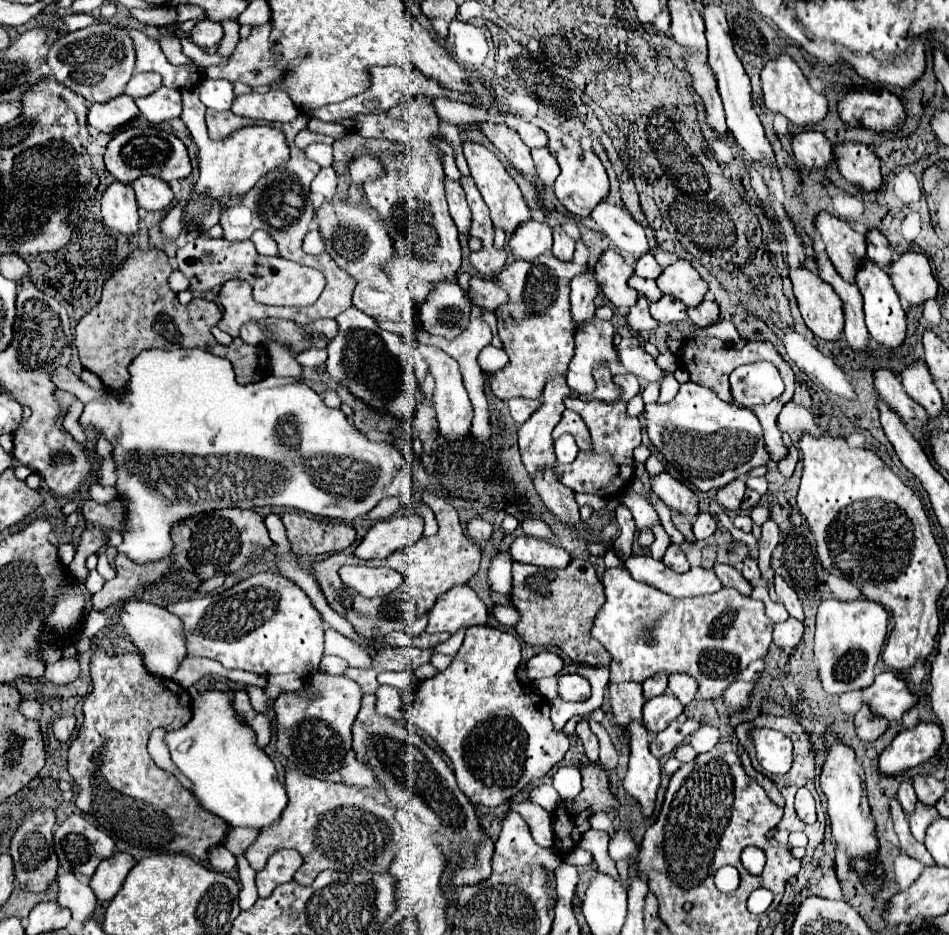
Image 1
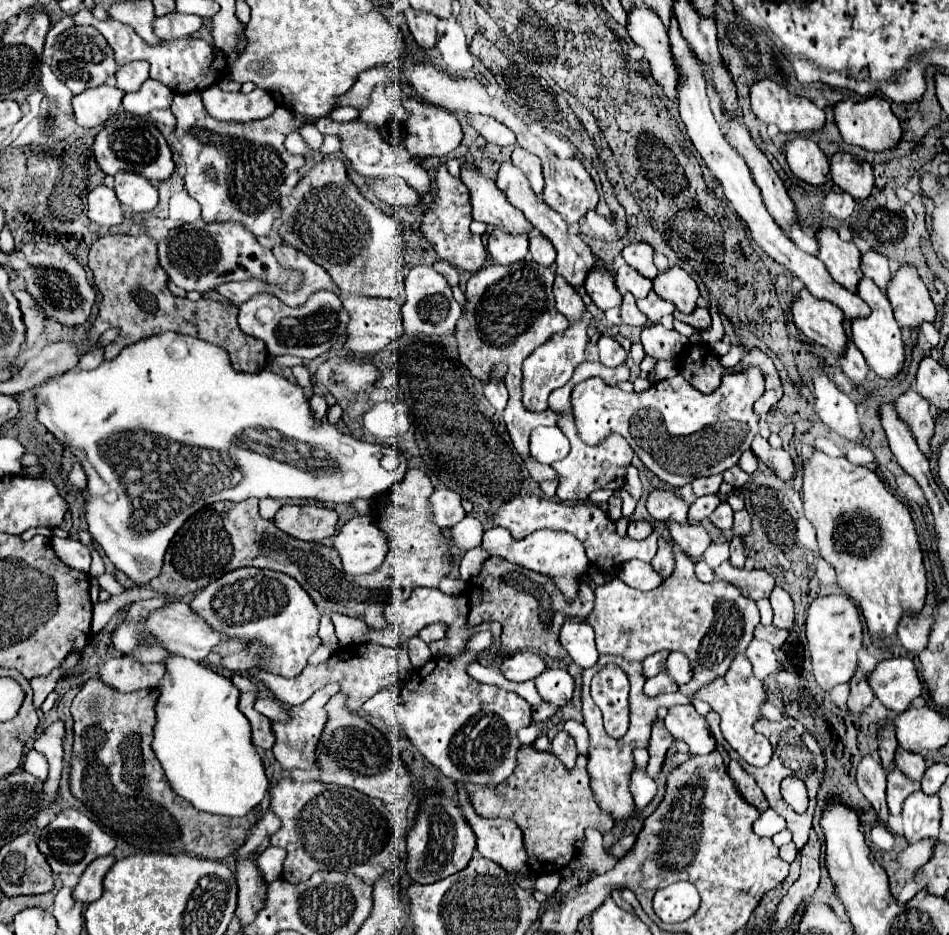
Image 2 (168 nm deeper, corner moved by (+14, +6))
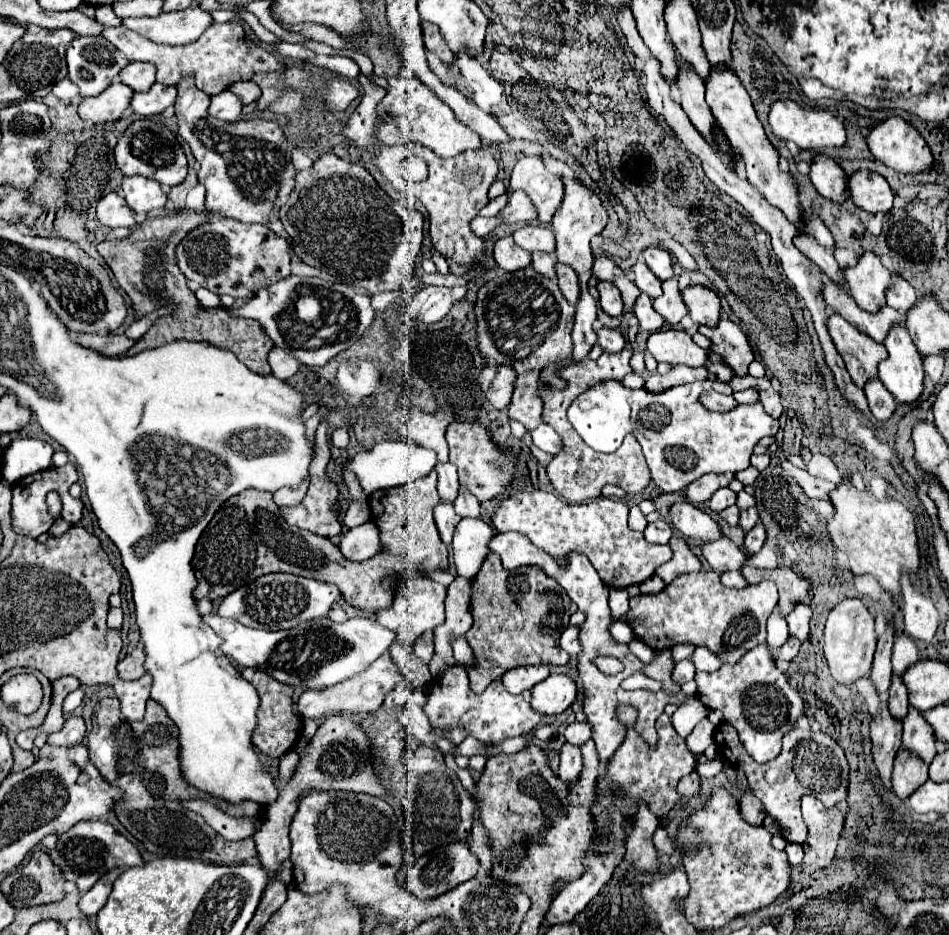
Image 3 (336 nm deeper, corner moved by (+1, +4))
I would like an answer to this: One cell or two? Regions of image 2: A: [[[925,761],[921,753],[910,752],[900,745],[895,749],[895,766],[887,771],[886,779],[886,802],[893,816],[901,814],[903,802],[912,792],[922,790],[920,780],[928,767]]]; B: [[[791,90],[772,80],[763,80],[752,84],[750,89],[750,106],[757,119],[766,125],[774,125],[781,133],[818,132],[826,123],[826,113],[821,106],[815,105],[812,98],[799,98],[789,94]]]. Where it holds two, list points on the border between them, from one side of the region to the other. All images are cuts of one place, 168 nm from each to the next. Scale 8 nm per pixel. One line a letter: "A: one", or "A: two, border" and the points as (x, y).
A: two, border (895, 766), (907, 775), (919, 783)
B: one

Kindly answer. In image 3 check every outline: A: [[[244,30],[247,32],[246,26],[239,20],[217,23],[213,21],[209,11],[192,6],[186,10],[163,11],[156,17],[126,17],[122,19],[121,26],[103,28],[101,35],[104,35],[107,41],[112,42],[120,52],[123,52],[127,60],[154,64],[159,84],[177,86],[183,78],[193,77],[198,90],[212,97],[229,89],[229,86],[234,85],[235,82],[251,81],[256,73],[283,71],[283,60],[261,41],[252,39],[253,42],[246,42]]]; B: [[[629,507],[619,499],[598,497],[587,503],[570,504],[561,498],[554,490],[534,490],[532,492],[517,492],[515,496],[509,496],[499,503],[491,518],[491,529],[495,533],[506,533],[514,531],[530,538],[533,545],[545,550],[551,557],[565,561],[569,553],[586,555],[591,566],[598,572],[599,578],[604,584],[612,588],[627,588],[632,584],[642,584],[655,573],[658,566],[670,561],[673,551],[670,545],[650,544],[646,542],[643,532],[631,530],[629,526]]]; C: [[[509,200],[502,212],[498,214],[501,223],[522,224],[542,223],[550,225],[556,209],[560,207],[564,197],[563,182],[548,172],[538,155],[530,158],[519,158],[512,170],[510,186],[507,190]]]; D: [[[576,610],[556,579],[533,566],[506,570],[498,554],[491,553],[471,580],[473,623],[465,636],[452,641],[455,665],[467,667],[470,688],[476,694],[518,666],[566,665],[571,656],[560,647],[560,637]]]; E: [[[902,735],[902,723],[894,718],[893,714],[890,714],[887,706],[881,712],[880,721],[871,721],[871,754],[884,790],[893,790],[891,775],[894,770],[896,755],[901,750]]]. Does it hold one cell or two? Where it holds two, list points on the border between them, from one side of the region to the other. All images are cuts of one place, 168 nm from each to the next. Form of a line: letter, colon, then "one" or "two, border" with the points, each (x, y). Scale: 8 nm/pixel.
A: two, border (212, 20), (194, 41), (183, 45), (158, 43), (143, 36), (138, 31), (122, 25)
B: one
C: two, border (508, 194), (516, 189), (521, 189), (530, 198), (537, 211), (539, 222)
D: two, border (465, 636), (467, 643), (473, 651), (476, 662), (472, 666), (467, 667)
E: one

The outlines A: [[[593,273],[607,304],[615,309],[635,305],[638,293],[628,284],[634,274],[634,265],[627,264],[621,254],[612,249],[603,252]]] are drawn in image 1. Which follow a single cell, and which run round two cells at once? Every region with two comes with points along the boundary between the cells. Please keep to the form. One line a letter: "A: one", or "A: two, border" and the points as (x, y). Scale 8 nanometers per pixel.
A: one

